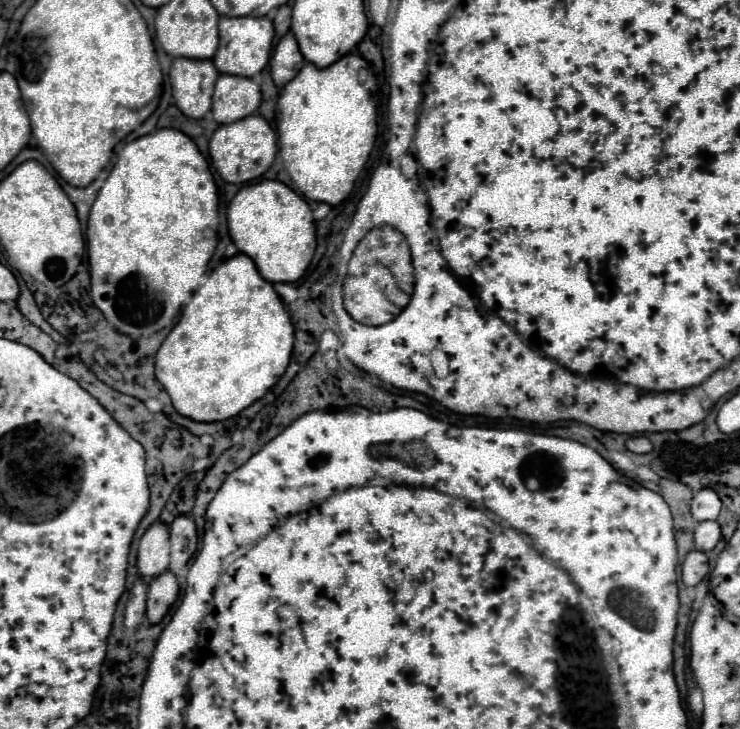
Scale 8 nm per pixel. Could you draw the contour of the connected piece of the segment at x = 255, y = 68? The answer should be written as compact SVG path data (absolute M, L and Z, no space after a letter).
M220 18L220 48L214 56L214 66L220 74L238 74L244 78L252 78L256 72L260 72L268 60L272 50L272 38L274 38L274 26L268 18Z

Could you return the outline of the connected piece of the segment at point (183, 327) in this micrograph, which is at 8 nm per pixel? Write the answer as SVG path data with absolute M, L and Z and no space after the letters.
M236 254L228 260L224 260L220 266L216 266L212 270L212 274L208 276L208 280L196 290L192 302L184 308L178 324L172 328L172 332L166 336L166 340L162 342L160 350L156 352L156 380L164 386L164 390L168 392L170 400L172 400L172 406L174 410L180 414L180 416L186 416L194 422L220 422L220 420L226 420L226 418L232 418L236 414L240 414L244 408L248 408L252 402L260 400L278 380L280 376L286 372L286 366L290 362L290 354L292 354L292 344L294 344L294 326L286 308L284 308L284 302L280 300L280 296L276 294L276 290L272 288L270 282L266 282L254 262L246 256L246 254Z

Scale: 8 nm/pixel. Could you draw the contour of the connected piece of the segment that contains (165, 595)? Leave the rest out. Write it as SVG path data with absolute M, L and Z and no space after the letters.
M164 572L162 576L158 576L150 586L148 586L148 598L146 598L146 616L150 624L158 624L166 612L170 610L170 606L176 602L178 598L178 584L174 574Z

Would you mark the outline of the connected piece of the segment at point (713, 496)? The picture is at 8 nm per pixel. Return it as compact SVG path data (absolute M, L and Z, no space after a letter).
M710 488L706 490L698 490L692 498L692 516L702 522L702 520L716 520L718 512L722 508L722 502L718 498L718 494Z

